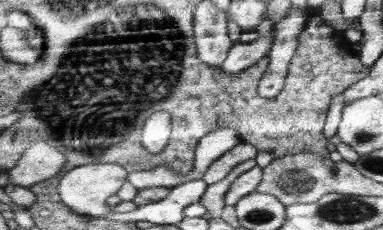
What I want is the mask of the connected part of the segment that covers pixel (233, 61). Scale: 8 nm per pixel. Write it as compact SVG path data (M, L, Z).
M273 28L270 35L262 37L253 43L237 44L230 51L230 56L223 64L223 71L228 74L240 74L261 63L272 52L275 31L276 29Z

